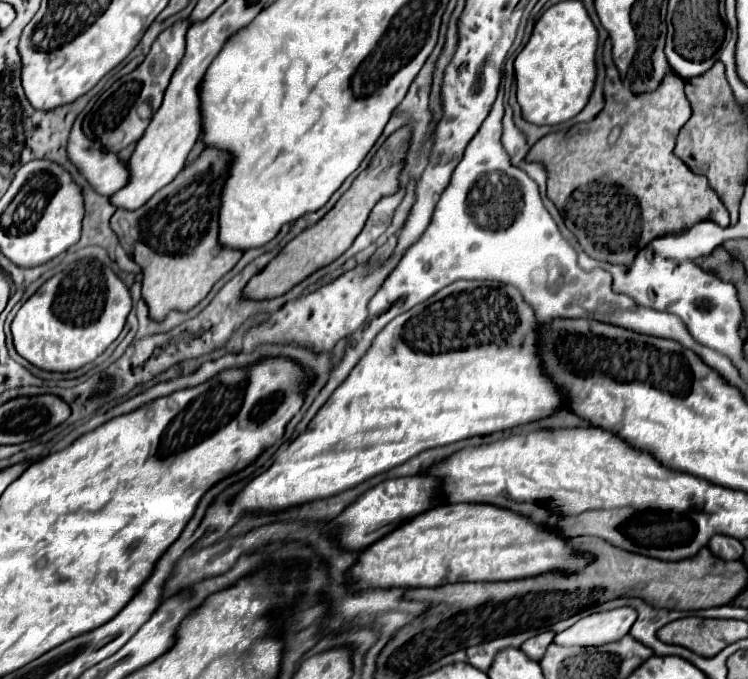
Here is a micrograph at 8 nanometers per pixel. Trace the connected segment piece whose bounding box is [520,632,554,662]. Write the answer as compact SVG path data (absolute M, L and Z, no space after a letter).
M542 632L542 634L526 640L520 650L522 650L530 660L540 662L542 656L544 656L544 652L546 652L546 648L552 644L552 638L554 638L554 632Z

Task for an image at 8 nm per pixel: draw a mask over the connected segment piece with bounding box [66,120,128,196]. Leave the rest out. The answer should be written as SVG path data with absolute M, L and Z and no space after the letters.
M76 120L70 130L66 154L88 184L102 196L114 194L114 190L120 190L128 182L126 164L120 162L116 154L106 154L106 150L98 150L94 142L86 142L80 120Z

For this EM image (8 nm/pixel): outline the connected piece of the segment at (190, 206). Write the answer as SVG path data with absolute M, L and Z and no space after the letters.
M206 148L194 164L184 168L168 186L158 190L144 206L138 210L116 210L110 228L118 236L120 246L130 252L128 256L142 268L142 298L148 304L150 318L162 322L172 310L188 312L198 302L206 298L212 286L234 268L242 252L228 250L218 244L218 208L220 208L220 190L228 178L228 154L220 150Z

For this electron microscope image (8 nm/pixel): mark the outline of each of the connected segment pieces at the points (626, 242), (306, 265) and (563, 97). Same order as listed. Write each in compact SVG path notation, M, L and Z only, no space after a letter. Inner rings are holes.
M606 68L606 70L608 70L608 72L606 72L606 80L604 80L604 108L602 108L602 112L600 112L594 120L584 122L584 124L576 124L576 126L572 126L572 128L570 128L568 132L564 132L564 134L562 134L562 132L554 132L554 134L544 136L542 140L538 140L538 142L530 148L530 152L528 152L528 156L526 156L528 162L538 162L538 164L546 166L546 172L548 172L548 198L558 206L558 210L560 210L560 214L562 214L562 218L564 218L566 228L576 236L576 240L578 240L578 244L582 246L582 250L584 250L590 258L604 260L604 262L610 262L610 264L632 264L634 258L636 258L636 254L638 254L644 246L648 246L648 244L650 244L652 240L656 240L656 238L662 238L664 234L682 234L684 230L690 230L692 226L696 226L696 224L702 222L702 220L714 220L718 226L728 226L728 210L724 208L724 204L720 202L720 198L712 194L714 190L708 186L706 178L692 174L690 168L688 168L680 158L676 158L676 154L674 154L674 146L676 146L678 132L680 132L680 128L686 124L686 120L690 118L690 114L692 114L690 104L688 104L686 94L684 94L684 80L678 78L676 74L668 74L668 76L662 80L662 86L660 86L658 94L632 96L628 90L624 92L624 86L622 86L622 82L620 82L620 78L618 78L618 72L616 72L614 68ZM616 128L622 130L622 134L618 132L618 138L614 136L614 140L612 140L612 138L610 138L610 132L616 130Z
M406 126L396 130L390 138L386 138L386 142L374 154L370 166L354 178L352 186L342 194L342 198L336 202L336 206L320 222L316 222L314 226L308 226L302 234L298 234L292 242L288 242L286 248L262 272L258 272L254 278L250 278L248 286L242 292L242 298L248 298L248 300L278 298L278 296L286 294L288 290L292 290L302 280L306 280L310 274L328 266L340 254L344 254L352 246L354 238L360 234L374 204L380 198L394 194L398 190L398 174L404 166L402 160L408 150L408 142L410 142L410 130Z
M582 2L554 4L540 16L528 44L514 60L516 98L526 122L558 126L572 120L586 106L596 78L596 42L598 32Z

